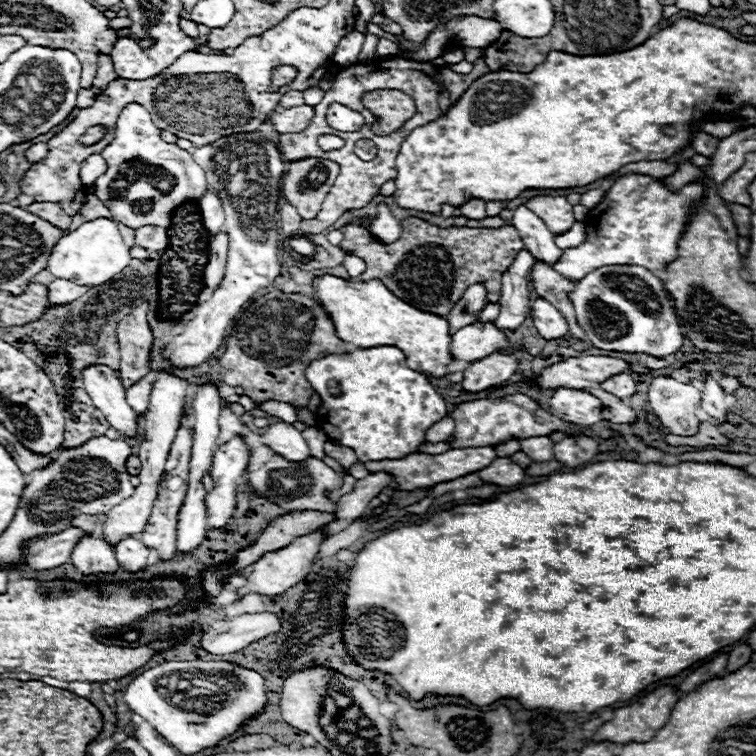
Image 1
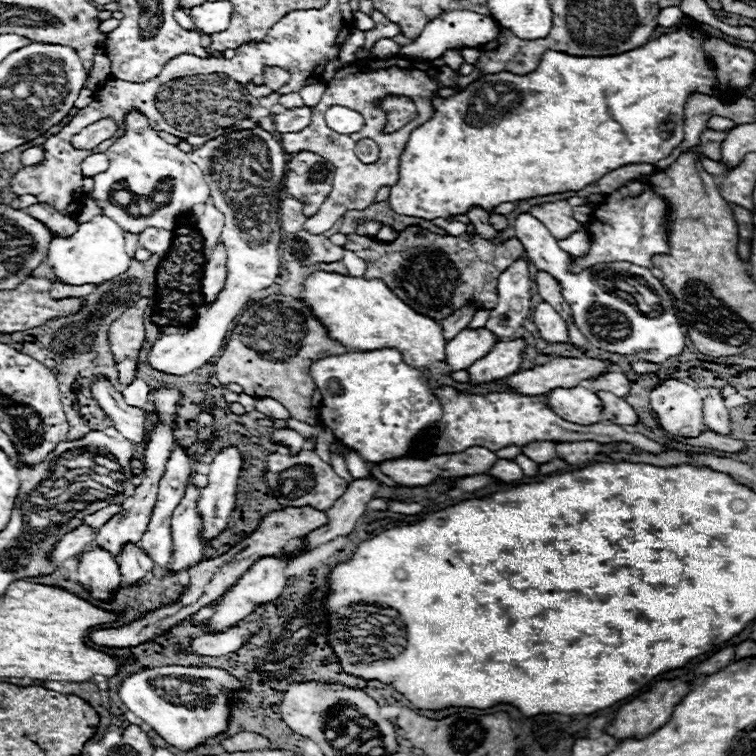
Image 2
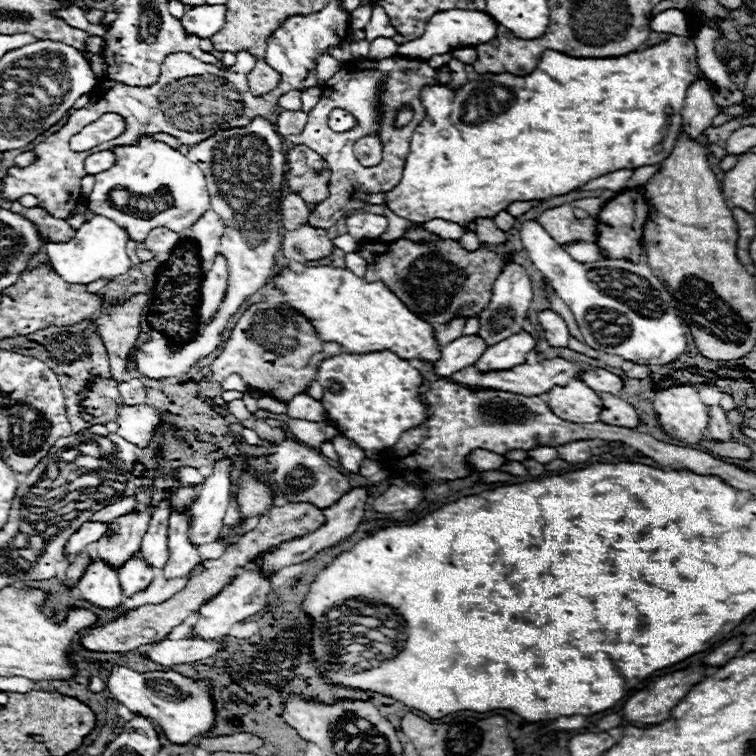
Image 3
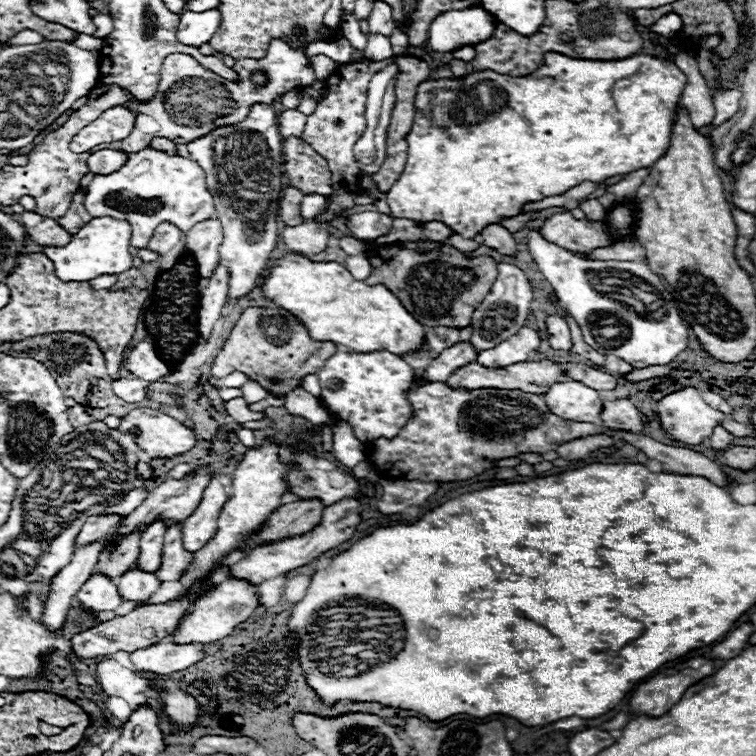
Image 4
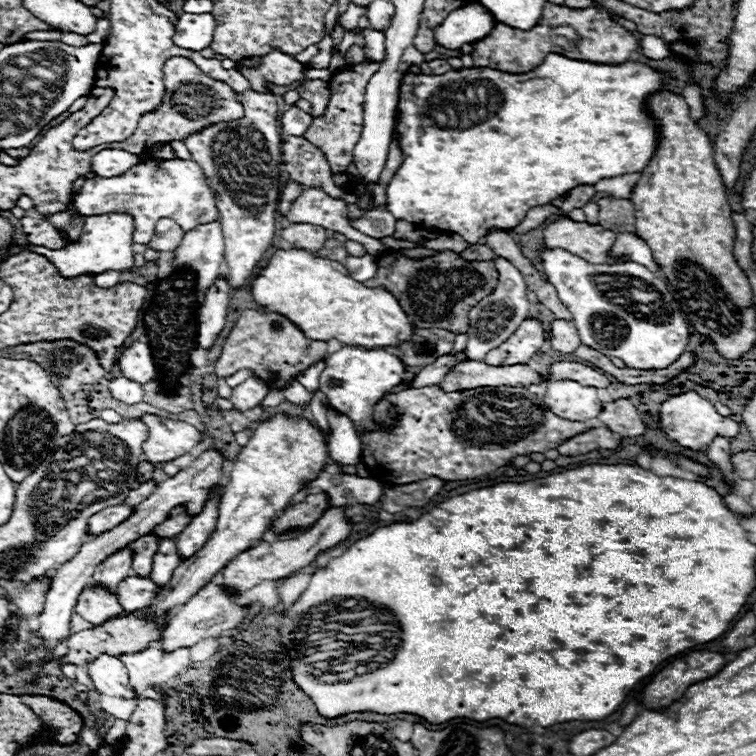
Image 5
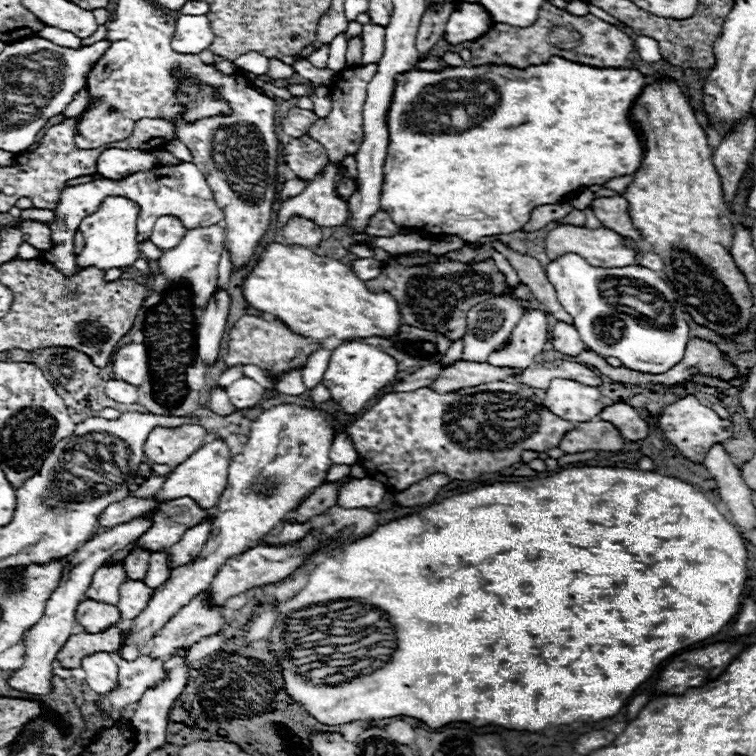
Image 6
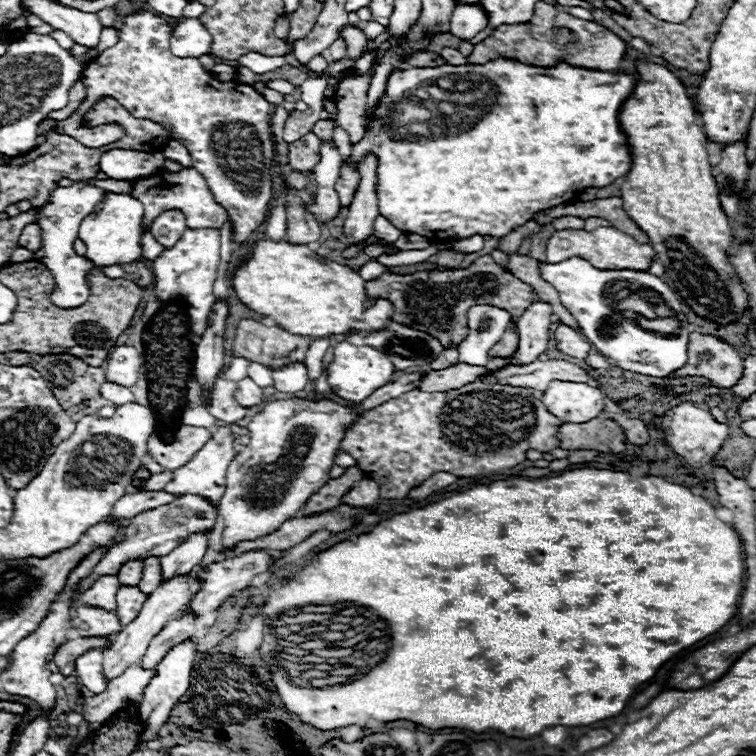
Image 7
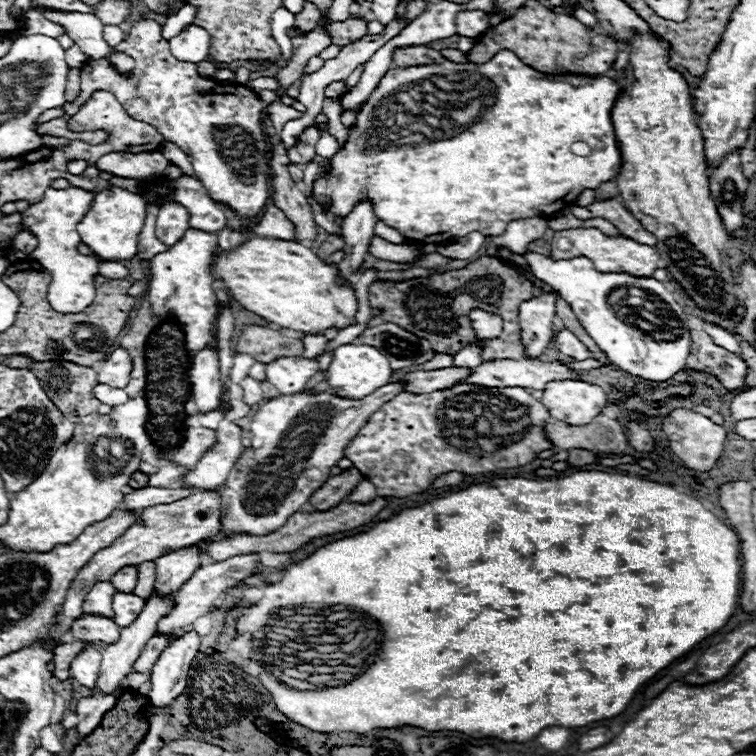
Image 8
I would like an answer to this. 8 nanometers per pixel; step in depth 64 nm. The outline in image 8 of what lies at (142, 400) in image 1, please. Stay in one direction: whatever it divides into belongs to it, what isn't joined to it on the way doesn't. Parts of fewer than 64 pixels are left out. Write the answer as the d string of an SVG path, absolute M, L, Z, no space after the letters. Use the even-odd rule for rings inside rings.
M98 384L94 388L94 396L108 406L118 406L118 404L124 404L124 402L130 400L130 396L122 388L112 388L112 386L106 386L106 384Z

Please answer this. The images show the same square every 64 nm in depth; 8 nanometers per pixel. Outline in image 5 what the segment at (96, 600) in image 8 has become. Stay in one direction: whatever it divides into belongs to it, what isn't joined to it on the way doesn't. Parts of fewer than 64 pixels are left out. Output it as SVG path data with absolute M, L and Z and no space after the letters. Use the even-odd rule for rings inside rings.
M130 546L110 554L104 562L100 562L96 566L96 572L92 576L92 584L104 584L116 592L118 582L122 578L130 576L130 572L132 572L132 556L134 556L134 552Z

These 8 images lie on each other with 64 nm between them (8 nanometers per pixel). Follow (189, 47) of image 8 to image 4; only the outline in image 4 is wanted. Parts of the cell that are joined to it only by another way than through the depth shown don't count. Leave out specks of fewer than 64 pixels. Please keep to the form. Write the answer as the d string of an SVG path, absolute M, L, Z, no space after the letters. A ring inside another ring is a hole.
M216 8L204 12L184 12L180 16L178 40L184 44L200 46L202 42L210 42L212 34L220 26L220 12Z

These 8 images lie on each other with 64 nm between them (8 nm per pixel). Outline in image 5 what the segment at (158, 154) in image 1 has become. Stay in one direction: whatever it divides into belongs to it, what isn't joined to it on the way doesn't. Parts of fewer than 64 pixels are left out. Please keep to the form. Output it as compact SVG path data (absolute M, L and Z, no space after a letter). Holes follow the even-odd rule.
M142 154L142 162L134 164L130 170L126 170L120 176L112 176L112 178L92 178L84 182L82 190L92 190L92 192L80 192L74 202L80 214L84 216L94 216L94 214L106 214L106 212L126 212L134 218L134 244L148 244L148 238L154 236L154 226L160 218L172 218L174 222L178 222L178 226L182 226L185 231L191 230L198 224L204 222L214 222L218 220L218 208L212 196L212 190L206 184L204 172L202 168L192 162L192 160L158 160L150 154Z

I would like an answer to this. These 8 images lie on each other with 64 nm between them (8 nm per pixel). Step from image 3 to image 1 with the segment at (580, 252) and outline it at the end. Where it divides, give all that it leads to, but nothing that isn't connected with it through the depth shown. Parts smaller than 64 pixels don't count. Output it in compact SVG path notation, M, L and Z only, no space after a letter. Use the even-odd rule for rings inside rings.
M574 222L570 230L566 230L564 234L556 234L556 238L554 238L554 244L562 250L578 246L582 242L584 242L584 224L582 222Z

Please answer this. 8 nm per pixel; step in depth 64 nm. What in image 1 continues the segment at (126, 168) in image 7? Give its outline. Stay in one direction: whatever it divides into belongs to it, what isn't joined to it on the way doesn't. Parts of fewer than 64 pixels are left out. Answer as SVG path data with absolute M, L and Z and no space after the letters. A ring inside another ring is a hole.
M92 154L86 158L86 162L80 164L80 180L84 186L92 186L102 172L106 172L106 162L100 154Z

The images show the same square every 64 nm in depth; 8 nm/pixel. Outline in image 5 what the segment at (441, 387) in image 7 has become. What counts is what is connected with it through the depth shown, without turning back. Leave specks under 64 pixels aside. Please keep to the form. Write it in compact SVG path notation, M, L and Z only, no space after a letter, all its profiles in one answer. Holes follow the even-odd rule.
M466 360L454 366L440 384L444 390L466 390L478 386L526 386L546 384L544 376L528 364L514 366L488 366L484 362Z

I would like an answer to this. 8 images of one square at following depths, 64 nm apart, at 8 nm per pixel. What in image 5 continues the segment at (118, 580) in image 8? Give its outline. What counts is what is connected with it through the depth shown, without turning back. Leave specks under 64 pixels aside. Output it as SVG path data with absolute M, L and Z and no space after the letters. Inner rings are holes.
M154 530L148 532L146 536L140 536L136 542L132 542L132 548L134 548L134 560L132 560L134 574L148 576L152 572L154 554L158 552L158 546L160 546L160 538L154 534Z

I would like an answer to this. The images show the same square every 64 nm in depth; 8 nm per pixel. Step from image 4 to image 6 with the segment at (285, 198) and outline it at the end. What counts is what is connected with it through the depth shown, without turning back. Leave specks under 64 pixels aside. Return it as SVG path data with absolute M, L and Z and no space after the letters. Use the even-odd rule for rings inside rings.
M294 178L294 180L288 180L288 182L282 186L280 196L288 200L288 198L294 198L294 196L298 196L300 192L304 192L304 188L306 188L306 182L302 182L300 178Z

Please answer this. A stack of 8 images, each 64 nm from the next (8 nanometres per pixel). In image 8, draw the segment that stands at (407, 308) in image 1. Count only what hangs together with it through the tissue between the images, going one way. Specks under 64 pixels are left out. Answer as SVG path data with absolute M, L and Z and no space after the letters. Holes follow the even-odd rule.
M254 236L240 248L216 256L214 276L222 278L230 294L250 312L280 328L324 334L328 328L342 330L356 320L358 298L352 284L342 284L336 264L320 260L312 248L300 242Z

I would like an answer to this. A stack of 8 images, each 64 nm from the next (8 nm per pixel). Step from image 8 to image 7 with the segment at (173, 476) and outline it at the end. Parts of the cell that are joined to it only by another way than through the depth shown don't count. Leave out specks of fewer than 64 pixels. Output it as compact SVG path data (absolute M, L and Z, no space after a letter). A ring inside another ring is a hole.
M166 470L162 474L152 474L140 490L164 490L164 486L170 482L170 478L172 478L170 470Z

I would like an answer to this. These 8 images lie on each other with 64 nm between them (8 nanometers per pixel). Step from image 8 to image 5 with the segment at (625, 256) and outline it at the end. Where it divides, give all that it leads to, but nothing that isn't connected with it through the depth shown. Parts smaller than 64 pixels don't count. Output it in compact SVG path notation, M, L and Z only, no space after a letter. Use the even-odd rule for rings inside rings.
M560 216L544 228L544 242L550 248L564 248L594 264L614 262L606 256L614 244L614 232L600 224L574 222L568 216Z

